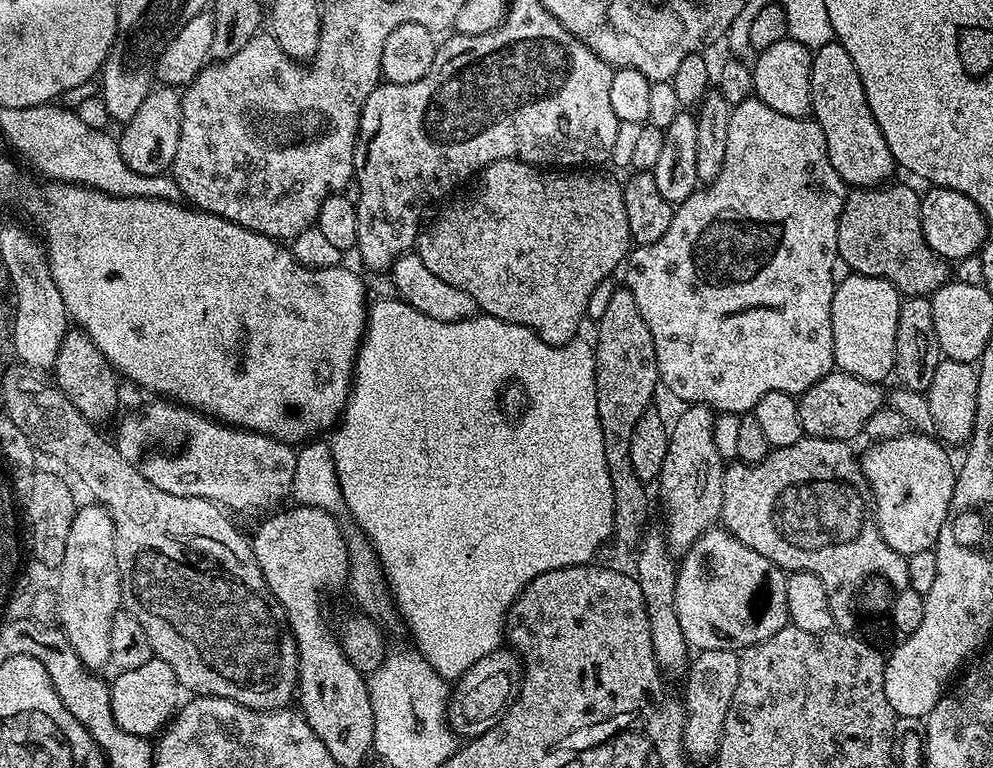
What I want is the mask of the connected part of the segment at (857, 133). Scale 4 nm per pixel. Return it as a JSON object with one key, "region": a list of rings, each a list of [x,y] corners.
{"region":[[[833,42],[812,52],[810,98],[811,115],[826,138],[830,162],[845,185],[853,189],[875,188],[887,181],[894,169],[894,161],[886,146],[886,138],[882,138],[882,130],[866,102],[862,78],[858,78],[854,58],[846,54],[846,46]]]}

